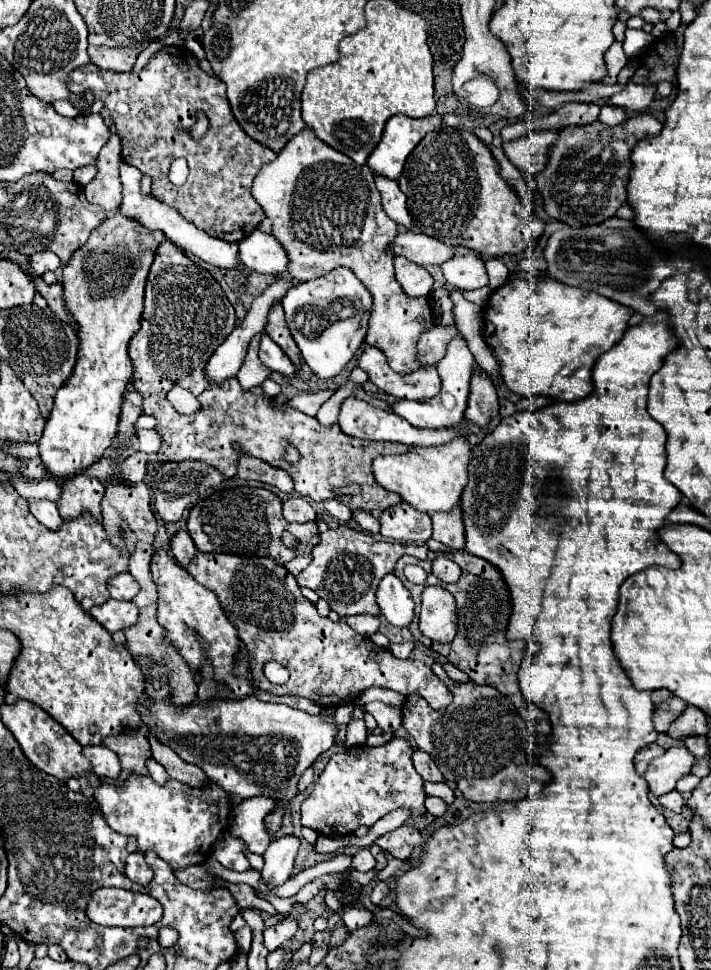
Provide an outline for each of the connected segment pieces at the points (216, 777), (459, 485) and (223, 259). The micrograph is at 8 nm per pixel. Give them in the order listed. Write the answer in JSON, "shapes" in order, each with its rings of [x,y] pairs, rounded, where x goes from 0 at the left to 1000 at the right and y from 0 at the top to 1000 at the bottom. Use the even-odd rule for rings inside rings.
{"shapes":[[[[201,720],[195,734],[201,736],[201,746],[221,755],[221,761],[241,769],[260,786],[280,790],[297,806],[311,810],[331,827],[350,821],[378,819],[390,823],[387,837],[373,841],[376,856],[387,858],[395,852],[398,833],[418,819],[418,806],[429,792],[435,792],[446,779],[460,775],[480,748],[496,742],[496,734],[511,730],[499,724],[474,728],[468,738],[449,736],[437,738],[432,734],[406,730],[404,726],[378,726],[361,720],[342,722],[302,722],[297,728],[274,724],[263,732],[249,732],[235,722]]],[[[640,454],[629,460],[603,460],[603,462],[578,462],[572,468],[556,470],[533,470],[525,474],[525,489],[530,497],[564,509],[564,513],[586,524],[589,528],[612,530],[612,528],[634,528],[657,501],[657,480],[662,476],[662,460],[657,454]]],[[[172,165],[167,169],[167,176],[170,188],[173,188],[173,208],[170,208],[167,216],[176,223],[184,223],[184,225],[195,227],[210,237],[226,237],[249,256],[263,258],[263,260],[274,262],[277,266],[283,266],[283,268],[288,268],[288,270],[294,270],[305,276],[333,276],[333,249],[314,249],[308,245],[300,245],[291,239],[280,237],[274,231],[257,227],[257,223],[249,221],[246,214],[241,214],[241,212],[235,212],[235,210],[229,210],[218,204],[201,202],[198,194],[195,194],[195,188],[198,188],[201,179],[190,171],[184,171]]]]}

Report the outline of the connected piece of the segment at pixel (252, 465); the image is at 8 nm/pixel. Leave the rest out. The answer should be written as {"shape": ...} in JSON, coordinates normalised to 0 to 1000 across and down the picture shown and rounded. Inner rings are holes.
{"shape":[[[336,468],[336,476],[333,476],[333,493],[339,495],[364,495],[373,497],[378,501],[392,503],[401,509],[412,507],[412,495],[401,485],[384,482],[376,476],[367,476],[361,472],[345,472],[345,468]]]}

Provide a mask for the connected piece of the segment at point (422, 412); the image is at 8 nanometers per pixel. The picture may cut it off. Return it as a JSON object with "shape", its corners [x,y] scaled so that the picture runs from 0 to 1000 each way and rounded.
{"shape":[[[646,346],[634,353],[634,357],[629,359],[626,369],[620,369],[615,373],[617,386],[620,386],[620,402],[615,408],[603,410],[603,412],[561,412],[553,416],[553,425],[572,431],[572,435],[578,435],[581,439],[589,441],[626,441],[626,439],[643,439],[651,431],[654,431],[654,423],[657,423],[657,410],[660,410],[660,396],[662,396],[662,381],[665,381],[665,365],[660,363],[654,351]]]}

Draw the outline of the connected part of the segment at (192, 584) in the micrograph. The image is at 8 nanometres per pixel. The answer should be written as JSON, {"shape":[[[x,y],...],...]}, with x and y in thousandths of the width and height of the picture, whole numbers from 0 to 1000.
{"shape":[[[226,563],[218,567],[215,577],[212,577],[212,592],[215,592],[215,598],[224,608],[224,616],[221,616],[224,643],[232,645],[235,656],[241,658],[241,662],[246,662],[246,666],[252,666],[252,670],[255,670],[257,678],[266,682],[266,687],[271,691],[280,689],[291,674],[300,682],[305,701],[322,705],[322,709],[328,711],[331,718],[353,715],[356,707],[342,699],[331,699],[325,693],[331,674],[336,672],[339,664],[336,664],[333,649],[319,639],[305,614],[294,606],[280,602],[257,584],[252,584],[235,563]]]}

